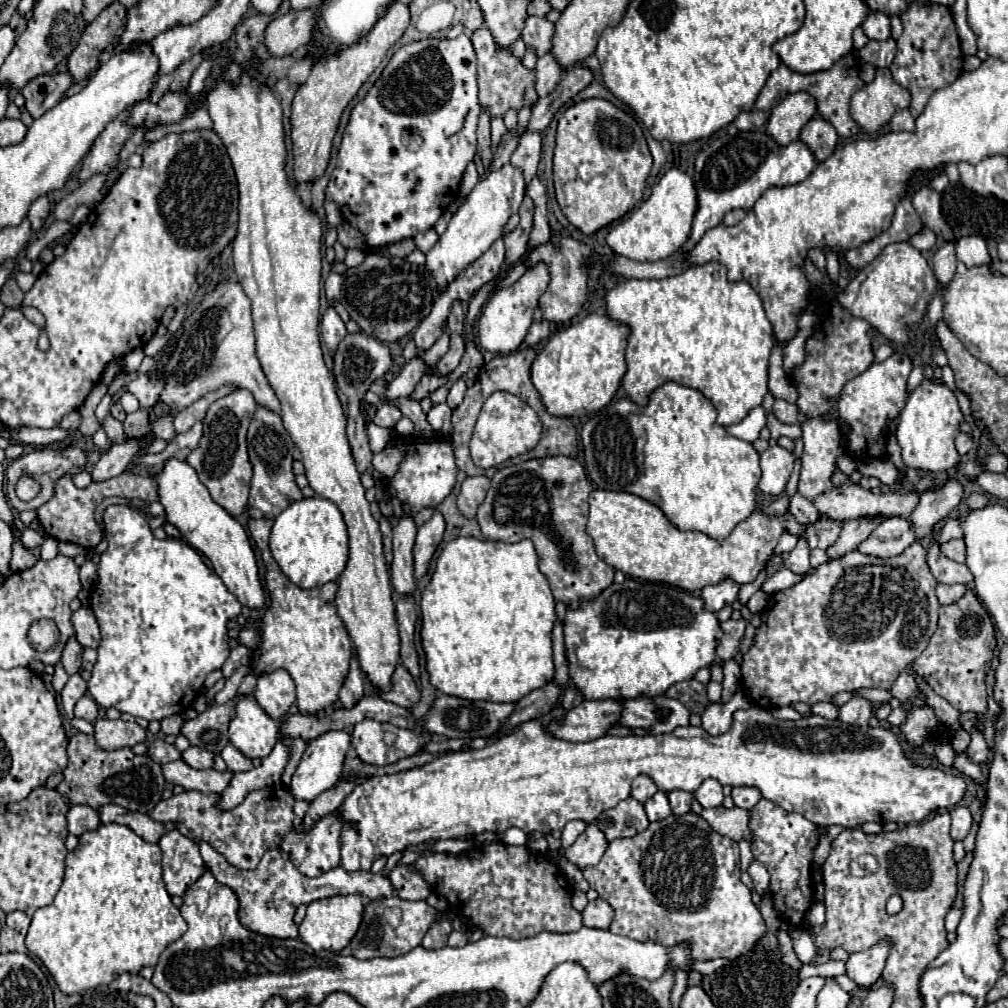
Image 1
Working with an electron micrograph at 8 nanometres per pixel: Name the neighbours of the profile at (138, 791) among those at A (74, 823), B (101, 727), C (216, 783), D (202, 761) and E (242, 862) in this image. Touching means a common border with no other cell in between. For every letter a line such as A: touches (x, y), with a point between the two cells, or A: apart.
A: touches (84, 804)
B: touches (109, 749)
C: touches (163, 773)
D: apart
E: touches (154, 806)

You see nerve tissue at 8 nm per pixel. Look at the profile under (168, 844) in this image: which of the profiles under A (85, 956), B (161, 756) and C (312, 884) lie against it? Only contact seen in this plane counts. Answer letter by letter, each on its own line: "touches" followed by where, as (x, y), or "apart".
A: touches (161, 871)
B: apart
C: touches (201, 857)

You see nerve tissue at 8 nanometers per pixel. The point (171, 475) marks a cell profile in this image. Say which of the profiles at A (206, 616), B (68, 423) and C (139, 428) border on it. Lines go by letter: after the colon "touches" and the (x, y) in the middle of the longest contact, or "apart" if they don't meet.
A: touches (226, 587)
B: apart
C: apart

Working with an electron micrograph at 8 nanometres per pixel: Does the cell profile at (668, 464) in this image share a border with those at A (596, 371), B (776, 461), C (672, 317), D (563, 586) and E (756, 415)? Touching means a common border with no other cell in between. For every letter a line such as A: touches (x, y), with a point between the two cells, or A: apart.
A: touches (599, 409)
B: touches (761, 473)
C: touches (688, 387)
D: touches (589, 478)
E: touches (736, 437)

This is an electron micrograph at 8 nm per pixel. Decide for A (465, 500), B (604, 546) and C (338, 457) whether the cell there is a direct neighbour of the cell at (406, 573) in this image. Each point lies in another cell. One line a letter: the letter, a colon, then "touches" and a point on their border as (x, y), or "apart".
A: apart
B: apart
C: touches (390, 580)

